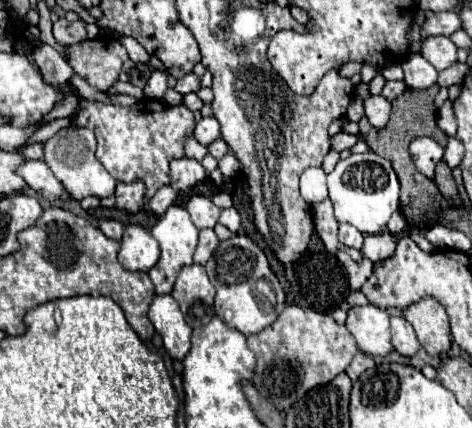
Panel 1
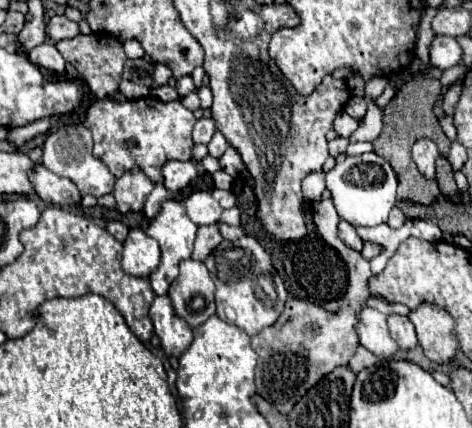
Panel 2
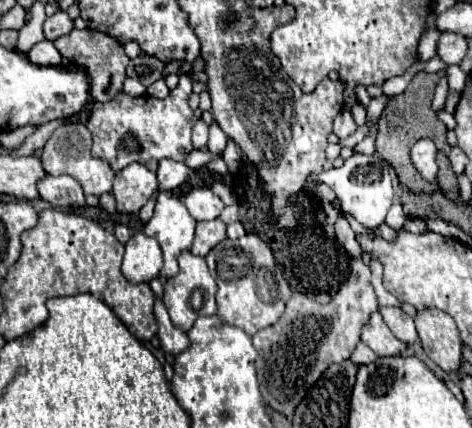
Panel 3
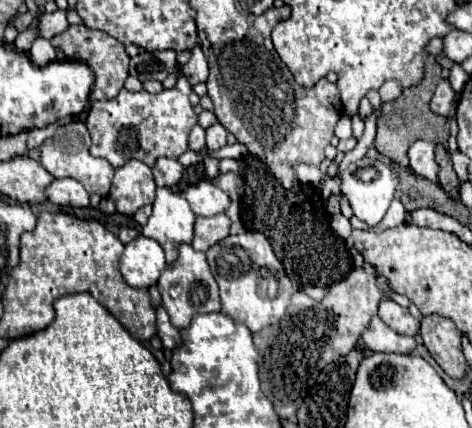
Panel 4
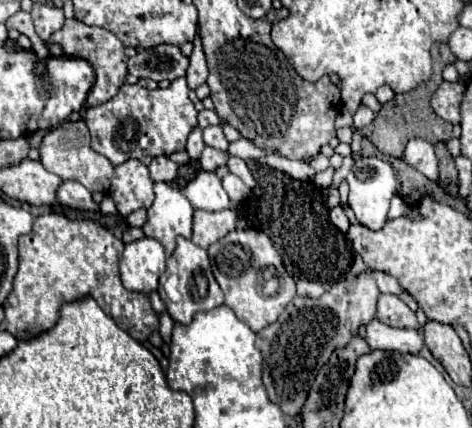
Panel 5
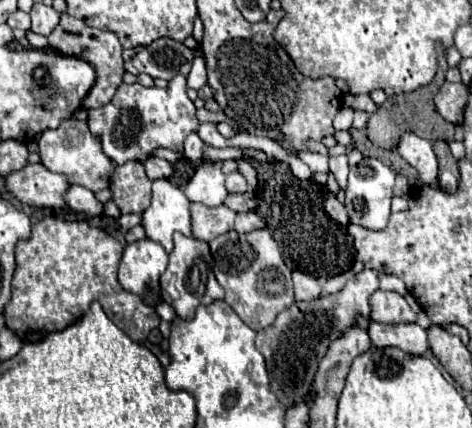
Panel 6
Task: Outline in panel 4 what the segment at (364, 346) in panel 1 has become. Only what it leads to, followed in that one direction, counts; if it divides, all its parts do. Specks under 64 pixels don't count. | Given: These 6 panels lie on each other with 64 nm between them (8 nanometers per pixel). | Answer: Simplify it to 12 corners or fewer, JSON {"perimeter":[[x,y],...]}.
{"perimeter":[[372,318],[362,340],[372,352],[408,354],[414,338]]}

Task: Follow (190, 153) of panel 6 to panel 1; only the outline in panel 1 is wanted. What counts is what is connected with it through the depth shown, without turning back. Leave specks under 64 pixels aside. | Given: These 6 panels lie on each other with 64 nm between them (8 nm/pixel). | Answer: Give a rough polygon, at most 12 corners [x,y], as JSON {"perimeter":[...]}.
{"perimeter":[[214,116],[202,118],[194,138],[210,146],[220,138],[220,124]]}

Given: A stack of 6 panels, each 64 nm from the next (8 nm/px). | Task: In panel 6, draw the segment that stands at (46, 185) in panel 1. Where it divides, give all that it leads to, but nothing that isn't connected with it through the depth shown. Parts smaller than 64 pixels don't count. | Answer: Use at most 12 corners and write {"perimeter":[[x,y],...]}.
{"perimeter":[[70,186],[64,200],[74,212],[102,214],[102,202],[84,186]]}

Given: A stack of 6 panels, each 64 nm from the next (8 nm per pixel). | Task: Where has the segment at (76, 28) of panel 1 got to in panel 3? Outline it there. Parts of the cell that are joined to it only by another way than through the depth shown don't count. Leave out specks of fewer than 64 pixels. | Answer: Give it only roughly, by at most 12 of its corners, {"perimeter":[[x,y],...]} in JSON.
{"perimeter":[[66,12],[46,18],[46,40],[72,32],[74,22]]}

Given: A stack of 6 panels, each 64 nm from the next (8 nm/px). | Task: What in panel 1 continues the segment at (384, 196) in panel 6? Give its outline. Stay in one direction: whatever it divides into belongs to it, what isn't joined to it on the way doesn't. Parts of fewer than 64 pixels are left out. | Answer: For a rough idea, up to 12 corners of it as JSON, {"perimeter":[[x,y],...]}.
{"perimeter":[[352,154],[328,174],[338,222],[386,230],[398,210],[392,164]]}

